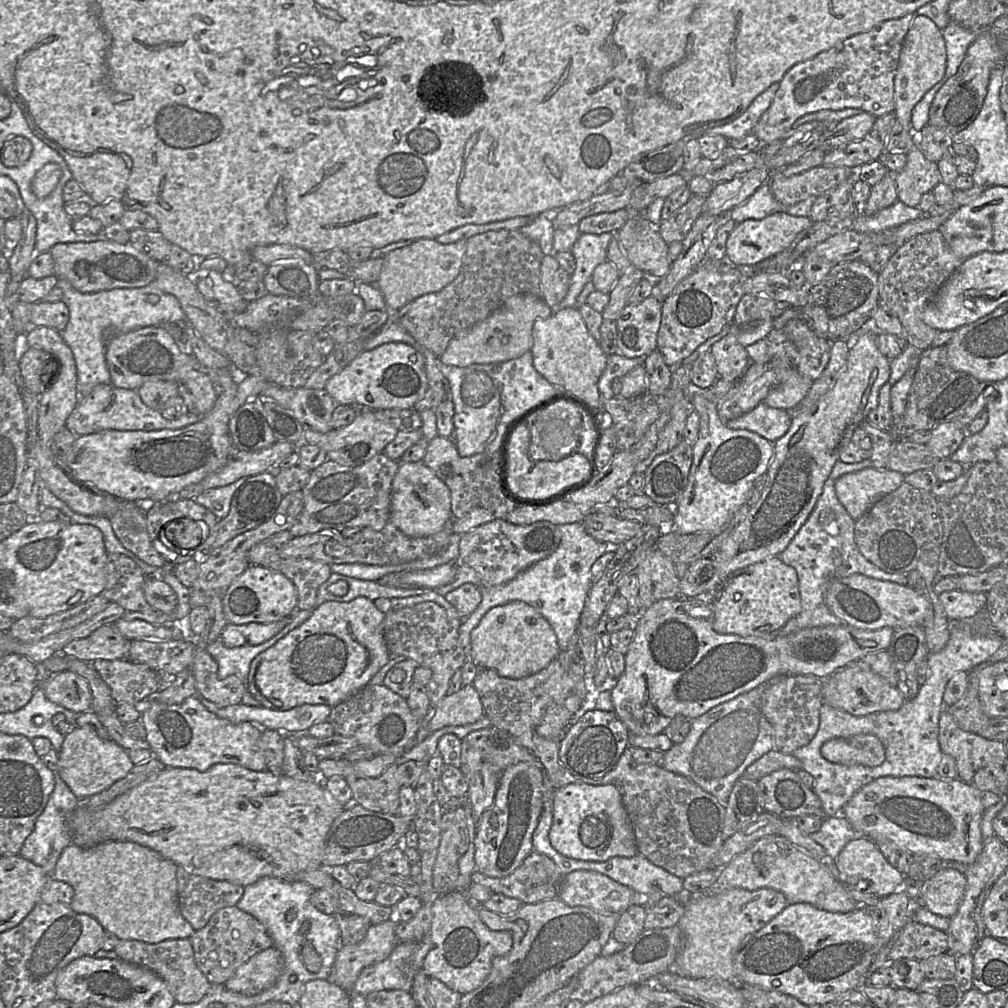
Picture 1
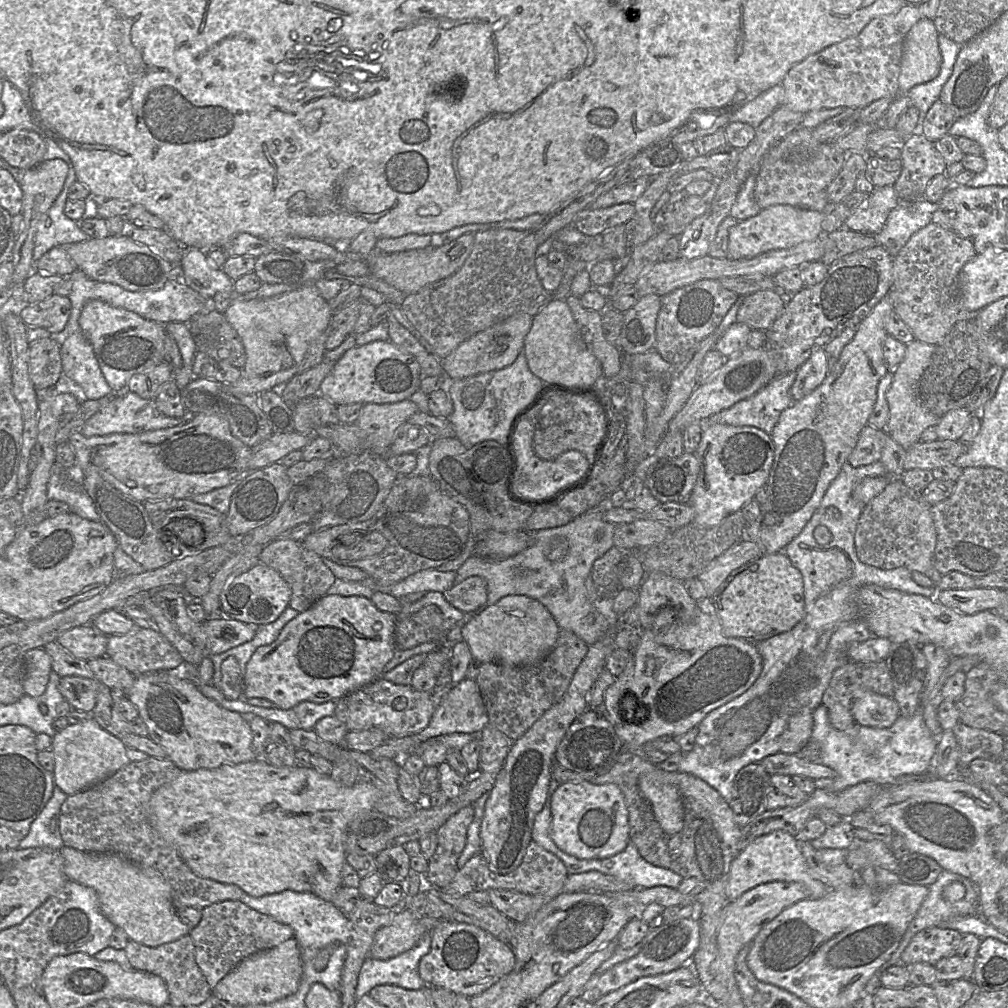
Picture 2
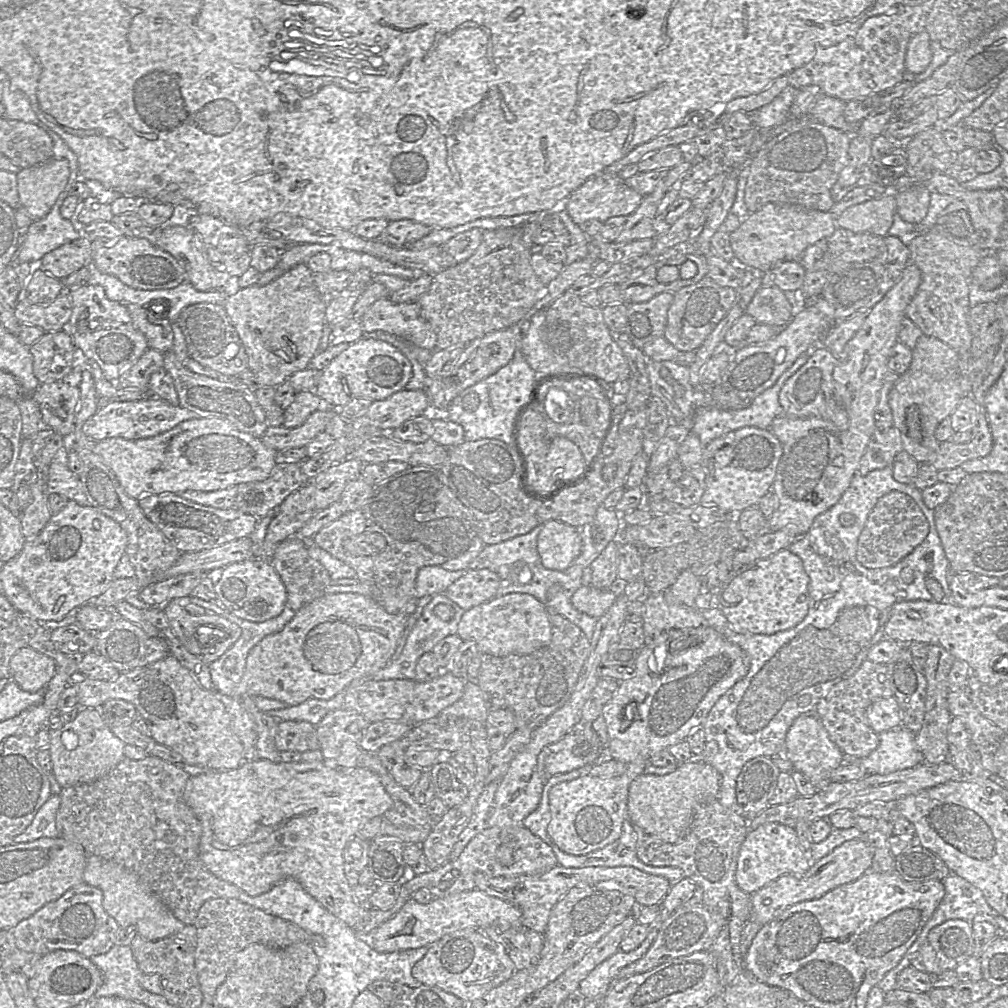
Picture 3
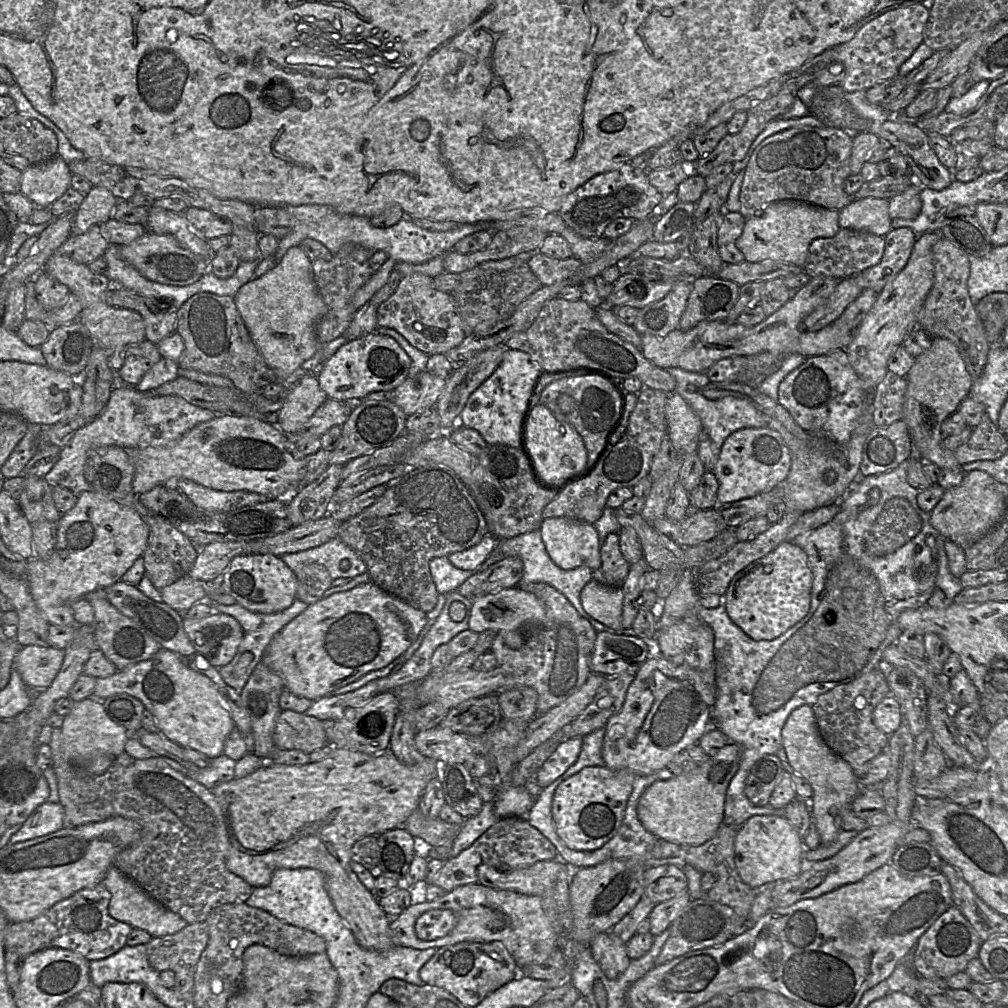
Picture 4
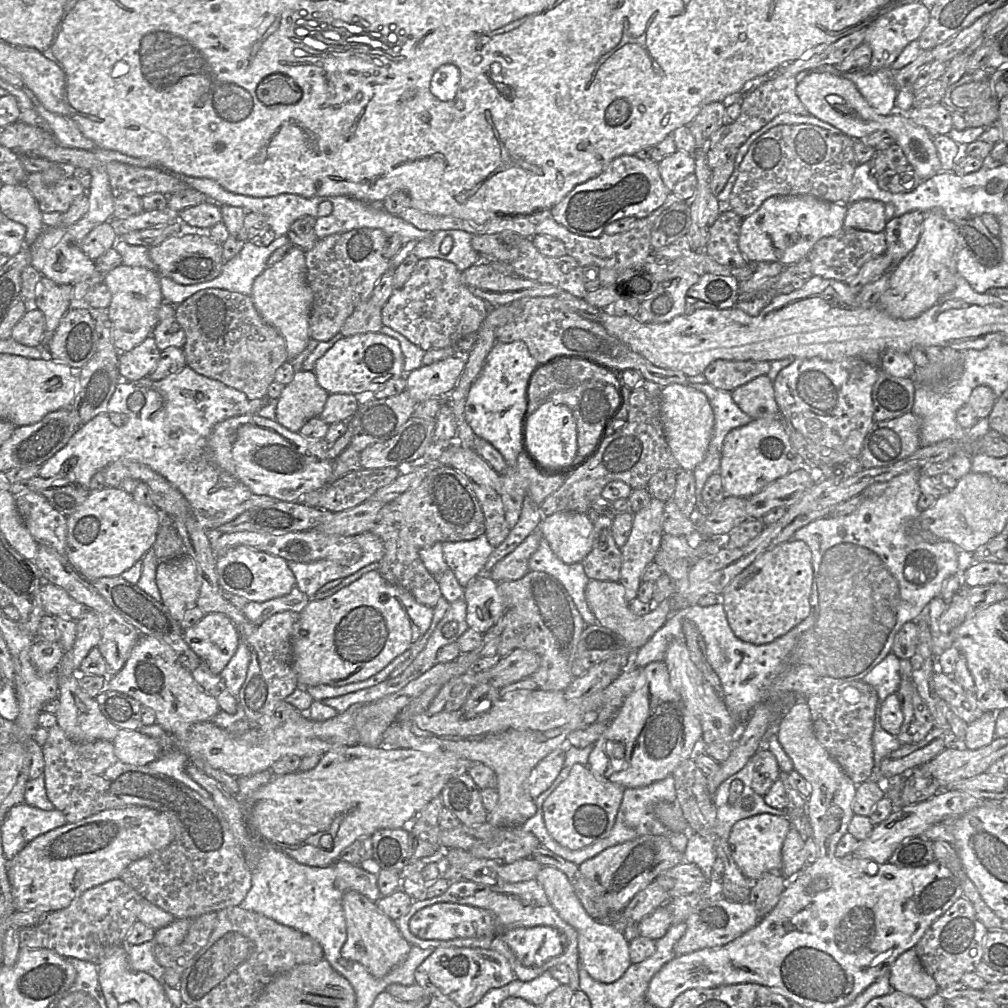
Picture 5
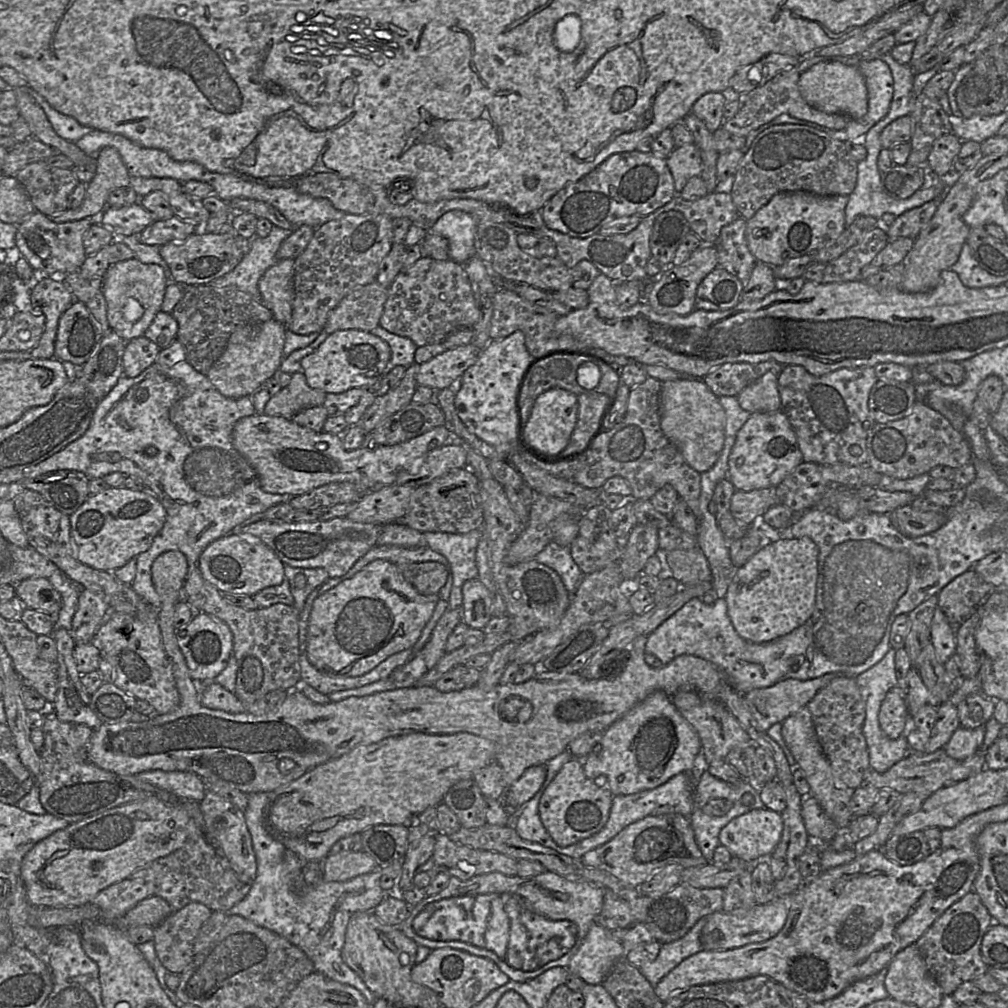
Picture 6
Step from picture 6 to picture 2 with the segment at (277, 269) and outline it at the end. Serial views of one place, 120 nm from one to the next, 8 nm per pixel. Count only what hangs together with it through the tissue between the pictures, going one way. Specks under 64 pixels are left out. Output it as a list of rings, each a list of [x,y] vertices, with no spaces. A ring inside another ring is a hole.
[[[315,284],[268,298],[245,300],[235,295],[224,313],[237,331],[246,352],[246,363],[240,378],[229,384],[234,395],[258,394],[278,390],[298,372],[310,344],[330,326],[332,311]]]

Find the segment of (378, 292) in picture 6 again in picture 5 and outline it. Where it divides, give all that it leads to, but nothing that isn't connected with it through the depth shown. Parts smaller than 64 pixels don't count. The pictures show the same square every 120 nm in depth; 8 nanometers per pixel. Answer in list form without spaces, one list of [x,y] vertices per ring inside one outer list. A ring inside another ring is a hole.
[[[370,300],[364,301],[346,319],[339,332],[344,337],[366,332],[379,332],[384,325],[381,311],[382,307],[373,304]]]

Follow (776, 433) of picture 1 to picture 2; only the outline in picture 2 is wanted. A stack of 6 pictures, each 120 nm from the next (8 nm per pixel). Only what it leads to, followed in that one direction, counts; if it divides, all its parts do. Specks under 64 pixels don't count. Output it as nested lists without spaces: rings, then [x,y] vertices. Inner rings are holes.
[[[796,371],[776,375],[765,387],[709,418],[711,423],[752,426],[772,434],[781,413],[795,402],[790,394]]]

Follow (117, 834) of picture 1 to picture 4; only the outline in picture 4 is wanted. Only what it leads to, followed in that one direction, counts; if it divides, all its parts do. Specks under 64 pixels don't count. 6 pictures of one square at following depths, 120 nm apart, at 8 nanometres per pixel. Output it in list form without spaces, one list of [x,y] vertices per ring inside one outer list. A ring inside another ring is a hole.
[[[334,748],[319,762],[304,765],[266,765],[243,778],[233,778],[214,787],[211,792],[221,806],[230,839],[226,859],[229,871],[244,879],[253,888],[269,885],[278,869],[309,868],[320,871],[325,879],[329,898],[339,916],[363,948],[384,951],[393,947],[390,917],[380,908],[377,898],[358,881],[350,868],[351,848],[360,838],[378,836],[396,827],[419,807],[420,798],[431,779],[437,777],[440,764],[424,759],[414,765],[401,763],[389,751],[366,754]]]

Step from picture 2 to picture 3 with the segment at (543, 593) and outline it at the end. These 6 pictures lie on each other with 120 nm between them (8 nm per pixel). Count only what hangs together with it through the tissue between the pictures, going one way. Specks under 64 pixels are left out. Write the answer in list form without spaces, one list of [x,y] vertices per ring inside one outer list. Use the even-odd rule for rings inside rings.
[[[601,505],[592,523],[576,527],[582,539],[582,549],[580,555],[565,570],[551,570],[543,566],[537,549],[537,540],[542,529],[542,524],[538,524],[529,533],[516,536],[498,544],[486,545],[481,553],[468,565],[467,570],[489,569],[500,577],[500,586],[496,597],[509,593],[526,593],[537,598],[545,607],[553,608],[573,624],[577,625],[591,640],[594,634],[598,619],[588,616],[578,611],[572,604],[573,594],[582,586],[582,576],[585,568],[598,558],[602,551],[611,541],[617,541],[622,529],[621,514],[616,509],[607,509]],[[600,527],[603,531],[603,540],[595,543],[592,539],[592,528]],[[551,586],[560,586],[560,591],[552,599],[547,598],[547,591]]]

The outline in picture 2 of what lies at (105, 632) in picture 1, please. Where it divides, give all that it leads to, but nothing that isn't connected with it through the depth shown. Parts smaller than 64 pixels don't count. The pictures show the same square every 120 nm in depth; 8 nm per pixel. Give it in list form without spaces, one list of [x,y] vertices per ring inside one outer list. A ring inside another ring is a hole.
[[[87,624],[62,633],[56,643],[74,657],[90,660],[106,656],[108,636]]]

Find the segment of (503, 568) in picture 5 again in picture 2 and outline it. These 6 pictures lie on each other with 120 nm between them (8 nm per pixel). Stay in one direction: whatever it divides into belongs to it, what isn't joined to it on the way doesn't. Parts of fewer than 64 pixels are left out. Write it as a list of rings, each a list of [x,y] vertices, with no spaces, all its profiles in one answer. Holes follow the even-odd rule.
[[[471,576],[443,592],[444,598],[463,613],[472,613],[487,602],[487,583],[480,576]]]

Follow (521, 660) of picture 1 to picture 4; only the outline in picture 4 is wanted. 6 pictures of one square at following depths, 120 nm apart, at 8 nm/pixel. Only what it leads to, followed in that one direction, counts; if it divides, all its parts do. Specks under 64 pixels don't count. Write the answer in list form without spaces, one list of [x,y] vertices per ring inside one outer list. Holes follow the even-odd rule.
[[[516,586],[478,597],[472,601],[468,629],[477,634],[493,630],[502,637],[508,647],[519,649],[525,643],[528,630],[539,627],[545,619],[545,608],[540,600],[534,594]]]

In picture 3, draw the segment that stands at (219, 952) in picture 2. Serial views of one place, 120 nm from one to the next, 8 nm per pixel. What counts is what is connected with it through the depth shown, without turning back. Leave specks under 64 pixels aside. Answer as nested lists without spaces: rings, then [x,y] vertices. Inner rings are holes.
[[[214,898],[207,900],[200,908],[194,926],[197,933],[195,966],[198,974],[203,1002],[216,1005],[215,995],[224,982],[236,960],[236,955],[252,944],[262,944],[271,948],[285,948],[303,943],[309,946],[325,945],[325,939],[299,926],[270,915],[237,898]]]

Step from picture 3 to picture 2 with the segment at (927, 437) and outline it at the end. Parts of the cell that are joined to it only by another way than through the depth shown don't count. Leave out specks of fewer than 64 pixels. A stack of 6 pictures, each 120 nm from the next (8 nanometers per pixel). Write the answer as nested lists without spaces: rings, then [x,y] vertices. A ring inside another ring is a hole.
[[[914,339],[907,344],[902,362],[892,371],[893,380],[886,393],[890,415],[885,431],[905,450],[919,442],[923,431],[931,426],[936,426],[940,420],[940,417],[931,413],[921,404],[917,396],[919,381],[930,364],[935,346]]]

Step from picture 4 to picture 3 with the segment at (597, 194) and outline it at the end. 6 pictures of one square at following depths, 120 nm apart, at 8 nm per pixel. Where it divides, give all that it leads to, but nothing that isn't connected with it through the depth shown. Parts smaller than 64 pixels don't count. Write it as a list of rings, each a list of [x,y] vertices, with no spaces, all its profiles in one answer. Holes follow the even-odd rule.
[[[603,172],[590,177],[564,203],[564,209],[589,238],[597,237],[604,223],[616,216],[629,216],[641,204],[643,196],[630,188],[618,174]]]

